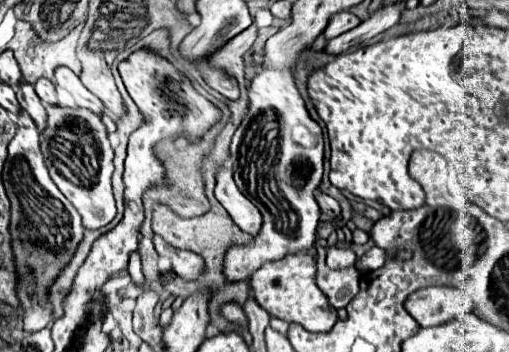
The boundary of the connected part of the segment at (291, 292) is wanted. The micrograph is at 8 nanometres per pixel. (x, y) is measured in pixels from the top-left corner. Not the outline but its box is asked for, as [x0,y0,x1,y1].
[250,255,338,333]

